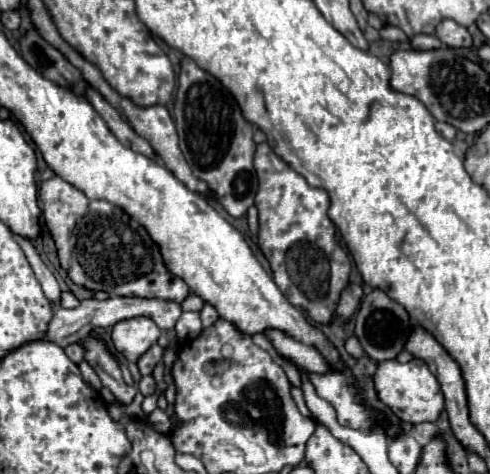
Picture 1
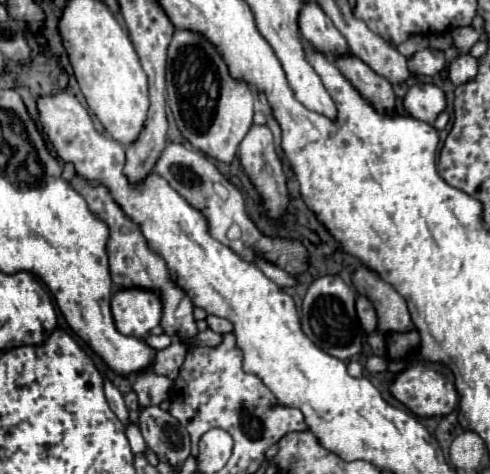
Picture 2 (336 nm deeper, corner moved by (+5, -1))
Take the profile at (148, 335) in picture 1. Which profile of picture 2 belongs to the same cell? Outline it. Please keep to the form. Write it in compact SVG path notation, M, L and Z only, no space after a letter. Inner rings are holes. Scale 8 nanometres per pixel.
M116 290L112 296L112 316L122 334L144 338L160 324L162 300L154 290Z

